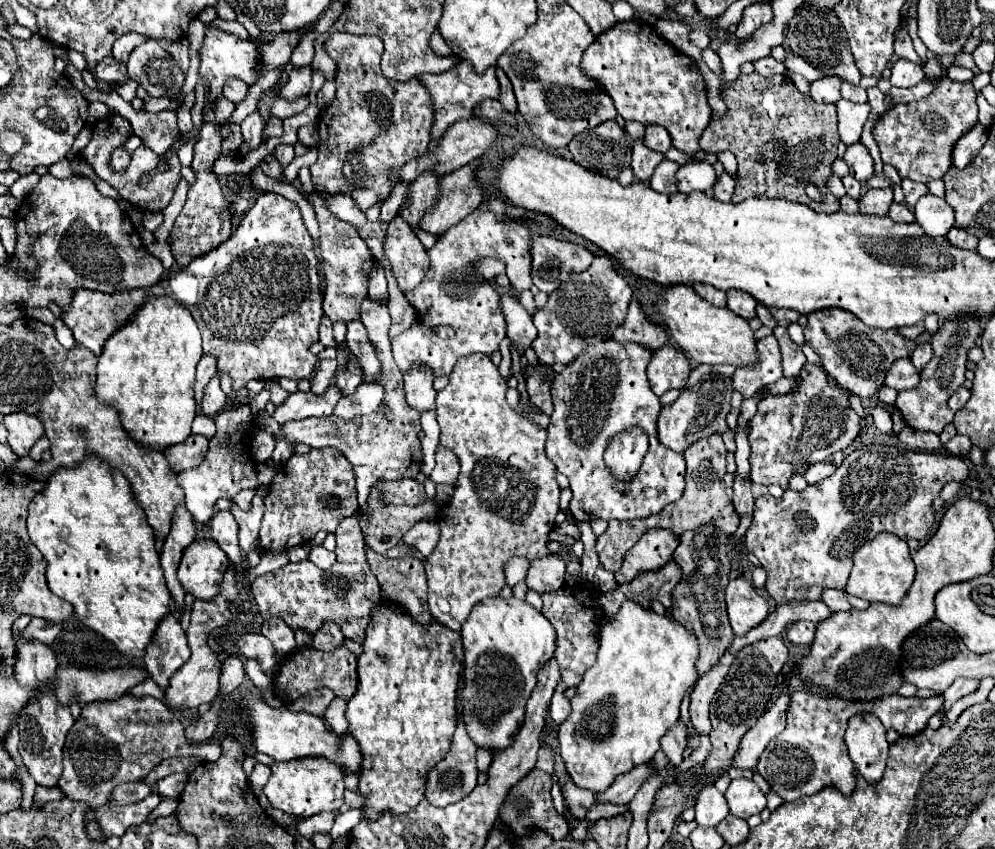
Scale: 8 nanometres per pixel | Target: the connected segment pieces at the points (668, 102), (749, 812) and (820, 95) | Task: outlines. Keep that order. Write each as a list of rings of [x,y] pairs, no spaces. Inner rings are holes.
[[[640,19],[616,23],[584,51],[580,67],[610,93],[618,113],[626,121],[662,125],[670,131],[678,151],[686,155],[696,155],[700,151],[698,139],[712,115],[706,103],[704,79],[696,63],[668,45],[652,25]]]
[[[734,779],[726,791],[726,799],[730,805],[730,813],[740,819],[760,815],[760,811],[766,807],[764,793],[750,779]]]
[[[836,75],[818,79],[810,85],[810,95],[816,103],[836,104],[841,99],[840,83],[842,79]]]

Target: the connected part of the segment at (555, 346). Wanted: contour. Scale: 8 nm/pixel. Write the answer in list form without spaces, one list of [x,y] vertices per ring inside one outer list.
[[[595,257],[586,271],[570,275],[554,293],[548,295],[544,309],[534,313],[534,325],[538,339],[532,349],[540,363],[570,363],[584,347],[598,341],[608,341],[612,331],[624,321],[628,305],[632,301],[632,287],[617,271],[608,257]]]

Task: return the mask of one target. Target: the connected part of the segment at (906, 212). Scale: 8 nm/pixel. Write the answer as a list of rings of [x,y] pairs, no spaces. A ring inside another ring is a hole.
[[[892,203],[888,217],[890,217],[892,221],[896,221],[896,223],[912,223],[912,221],[914,221],[912,211],[910,211],[906,205],[900,205],[900,203]]]

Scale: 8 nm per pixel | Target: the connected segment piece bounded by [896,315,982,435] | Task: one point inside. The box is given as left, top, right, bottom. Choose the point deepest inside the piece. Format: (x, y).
(924, 408)

